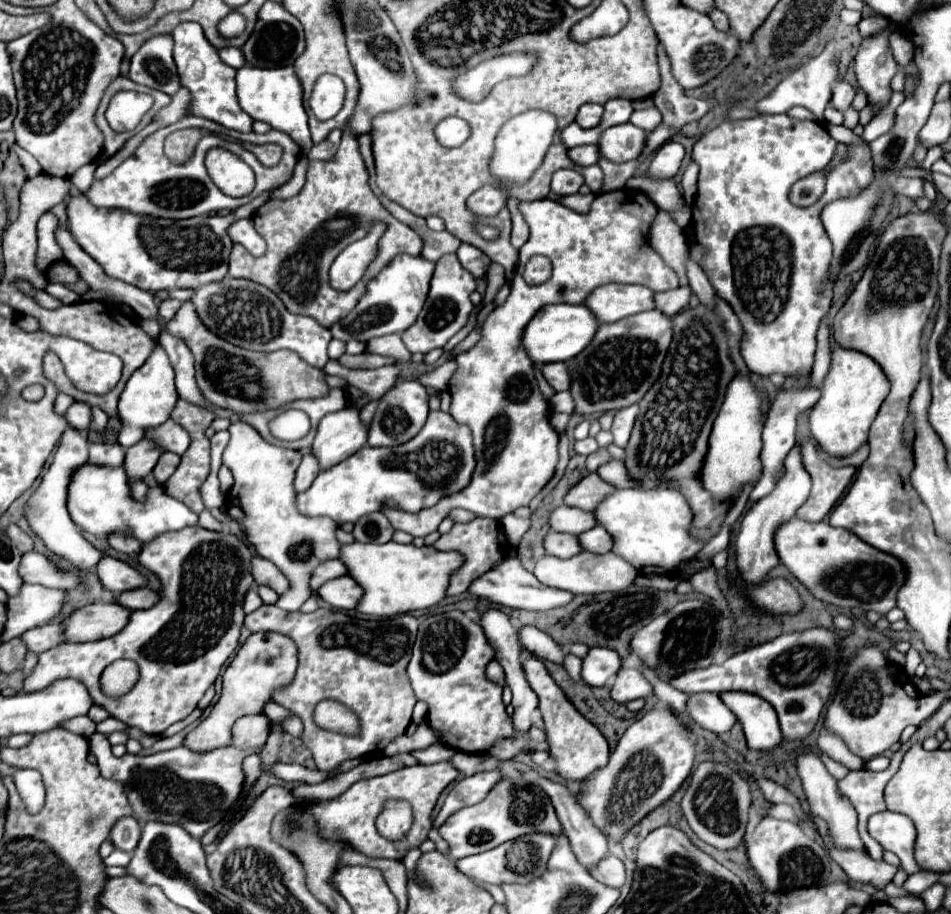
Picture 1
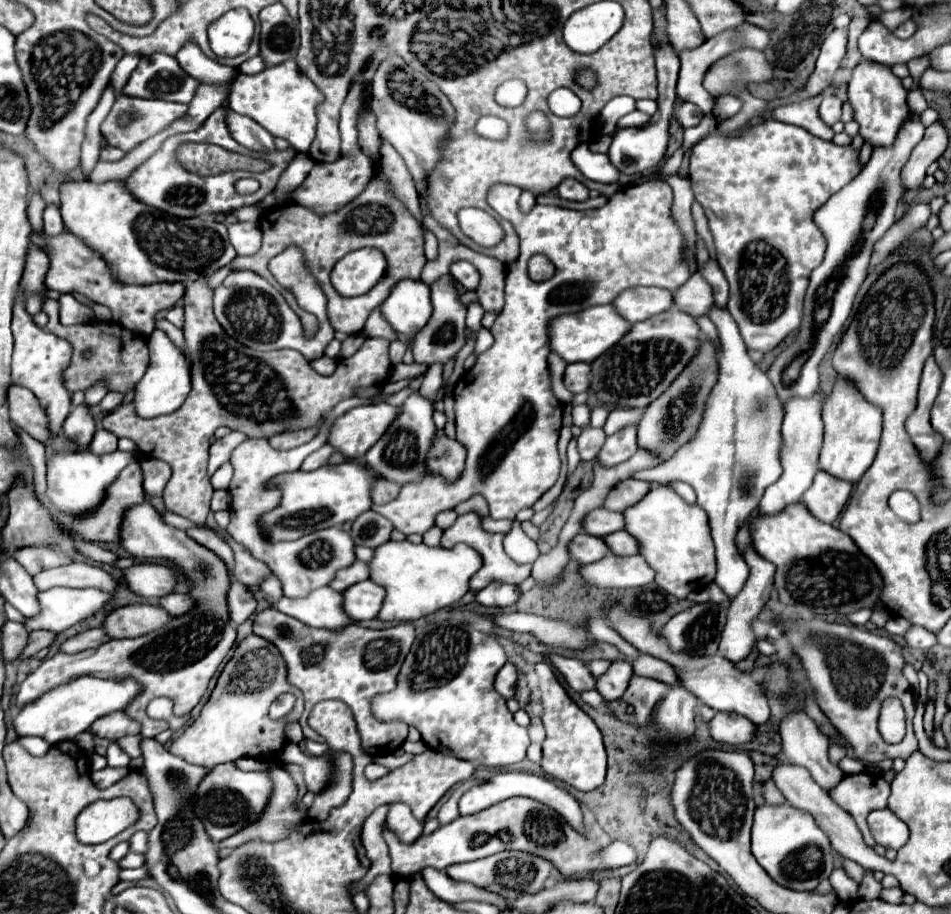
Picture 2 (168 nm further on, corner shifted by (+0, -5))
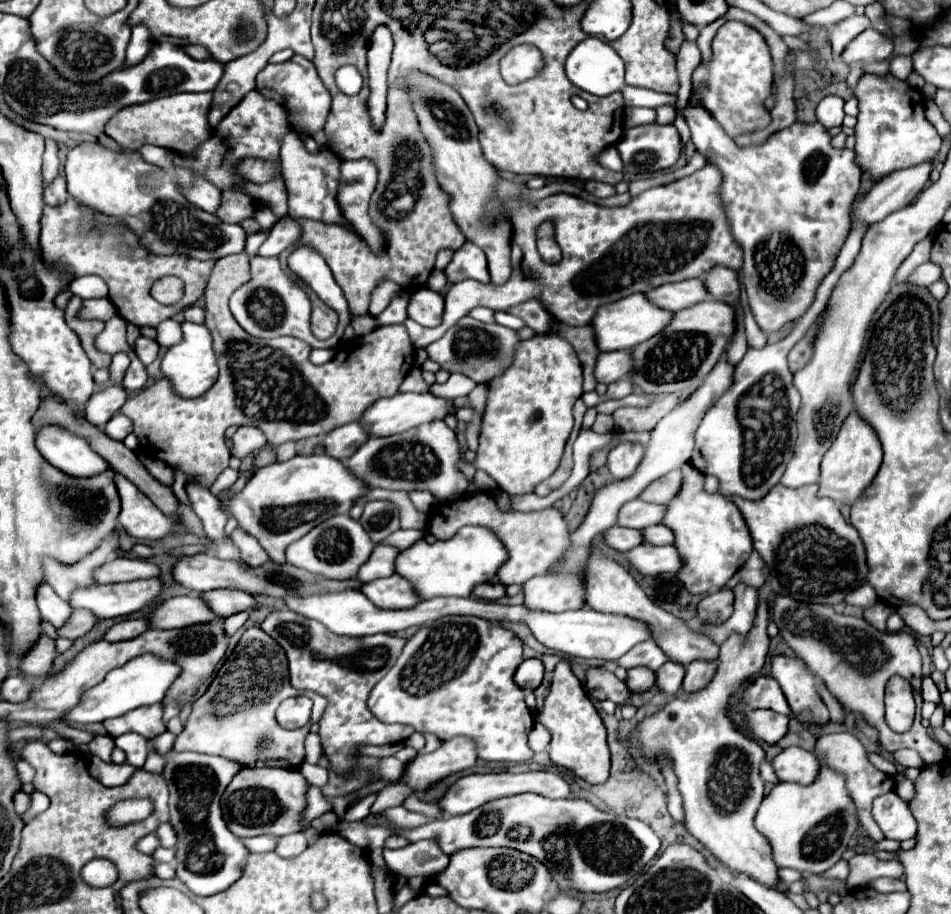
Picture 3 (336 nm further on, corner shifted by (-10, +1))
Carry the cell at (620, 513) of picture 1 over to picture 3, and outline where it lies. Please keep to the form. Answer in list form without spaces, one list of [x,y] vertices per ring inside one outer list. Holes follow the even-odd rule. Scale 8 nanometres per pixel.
[[[685,464],[681,468],[683,472],[683,484],[675,496],[675,500],[671,500],[671,504],[667,504],[667,516],[663,516],[663,526],[671,528],[675,534],[675,548],[679,548],[679,556],[683,556],[683,568],[675,574],[683,586],[691,592],[691,594],[707,594],[711,590],[721,588],[735,572],[741,564],[745,564],[745,560],[749,558],[753,544],[751,544],[751,534],[747,530],[747,524],[739,512],[739,508],[723,498],[721,494],[709,494],[703,490],[703,474],[699,474],[699,470],[695,470],[691,464]]]

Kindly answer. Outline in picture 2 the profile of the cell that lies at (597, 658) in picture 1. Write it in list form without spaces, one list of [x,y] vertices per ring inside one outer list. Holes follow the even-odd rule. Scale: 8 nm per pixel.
[[[625,660],[611,662],[607,674],[597,678],[597,690],[605,700],[619,700],[625,694],[631,676],[633,676],[633,668],[629,666],[629,662]]]

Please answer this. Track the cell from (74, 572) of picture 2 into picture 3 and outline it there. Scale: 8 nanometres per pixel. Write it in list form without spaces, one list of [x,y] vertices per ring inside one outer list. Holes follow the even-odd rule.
[[[115,558],[109,564],[99,566],[95,572],[97,584],[113,584],[113,582],[131,582],[139,578],[155,578],[159,576],[159,568],[151,562],[139,558]]]

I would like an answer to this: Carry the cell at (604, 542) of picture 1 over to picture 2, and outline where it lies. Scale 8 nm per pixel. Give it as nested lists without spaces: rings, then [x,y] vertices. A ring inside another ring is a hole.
[[[621,530],[613,536],[605,536],[605,542],[609,546],[609,550],[617,556],[625,556],[625,554],[637,554],[639,552],[639,542],[635,536],[631,536],[629,532]]]

